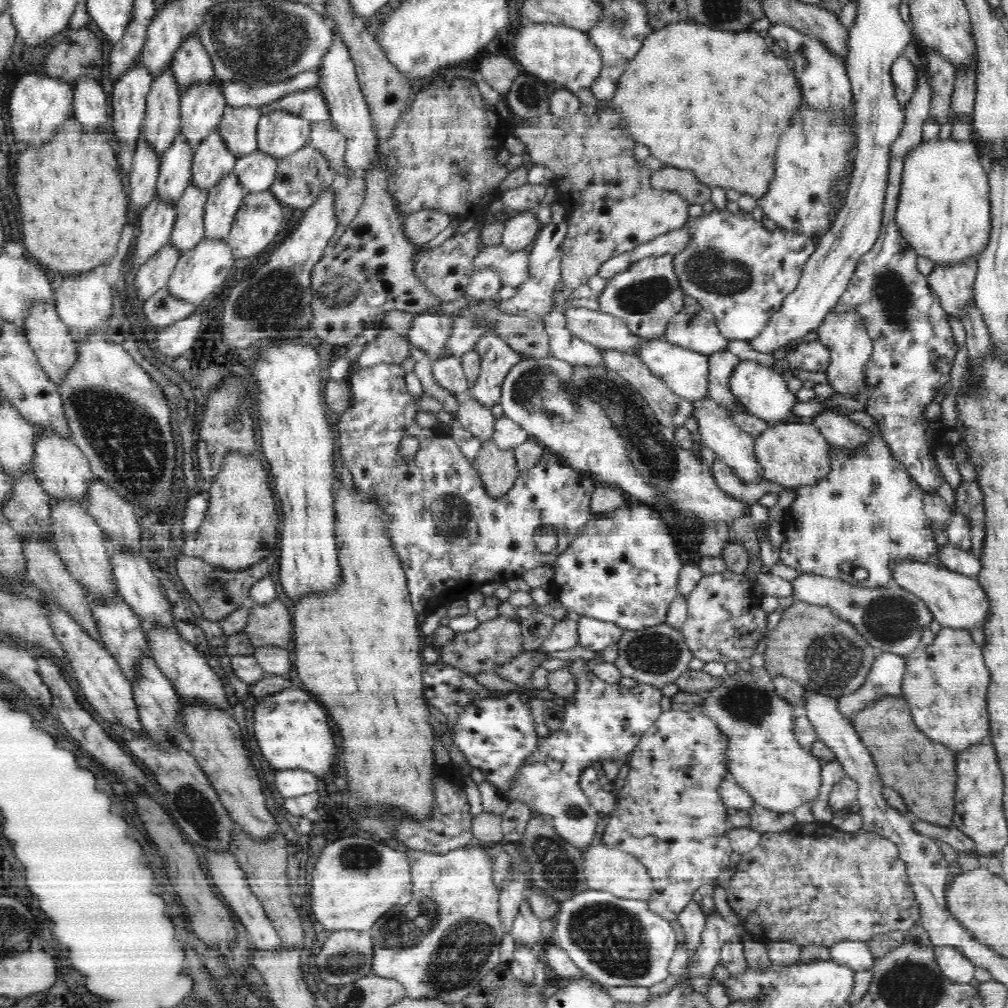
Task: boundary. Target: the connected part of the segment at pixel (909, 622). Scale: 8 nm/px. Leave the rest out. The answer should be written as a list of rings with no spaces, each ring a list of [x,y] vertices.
[[[798,573],[792,581],[793,598],[811,605],[828,606],[844,620],[851,621],[870,647],[882,653],[904,658],[919,647],[924,628],[933,624],[933,614],[916,595],[901,590],[896,584],[874,588],[852,586],[840,579],[812,573]]]

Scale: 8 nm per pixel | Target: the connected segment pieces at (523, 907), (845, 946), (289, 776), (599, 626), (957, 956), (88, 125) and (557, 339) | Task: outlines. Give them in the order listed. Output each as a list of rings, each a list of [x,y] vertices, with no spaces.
[[[530,888],[524,892],[524,902],[520,904],[516,918],[513,920],[509,934],[519,946],[536,947],[541,937],[541,920],[533,913],[533,910],[525,901]]]
[[[849,941],[834,943],[829,948],[831,959],[854,970],[871,969],[874,966],[875,958],[868,946],[867,941]]]
[[[300,768],[276,770],[274,782],[276,782],[276,790],[284,799],[298,798],[318,790],[318,780],[314,774]]]
[[[581,616],[577,627],[579,645],[596,653],[602,653],[610,644],[618,643],[623,633],[623,628],[617,624],[601,622],[589,616]]]
[[[955,946],[934,947],[935,961],[946,978],[955,983],[969,983],[978,973],[974,963]]]
[[[84,77],[73,86],[74,118],[82,123],[82,131],[106,133],[105,124],[108,118],[106,92],[96,79]]]
[[[559,309],[550,312],[544,319],[552,357],[571,365],[600,365],[604,363],[602,349],[574,336],[566,326],[565,314]]]

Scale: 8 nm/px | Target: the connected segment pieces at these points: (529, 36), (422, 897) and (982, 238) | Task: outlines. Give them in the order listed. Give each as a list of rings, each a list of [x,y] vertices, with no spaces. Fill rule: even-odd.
[[[532,23],[522,24],[522,30],[514,38],[516,60],[546,83],[556,84],[556,88],[568,89],[577,94],[582,88],[591,88],[594,80],[602,72],[600,51],[588,40],[588,34],[563,24]]]
[[[464,846],[458,848],[458,850],[452,850],[448,854],[425,853],[411,866],[411,881],[414,884],[411,902],[402,907],[392,907],[392,912],[388,912],[388,916],[384,916],[384,920],[380,920],[380,924],[376,924],[376,928],[372,928],[371,936],[372,940],[374,940],[375,956],[372,959],[370,974],[396,979],[400,984],[404,985],[408,998],[431,997],[432,1000],[447,1001],[448,1003],[458,1002],[468,996],[472,989],[500,963],[499,946],[502,936],[504,936],[505,928],[502,925],[502,921],[500,921],[499,915],[501,888],[498,885],[494,885],[494,881],[492,881],[492,858],[480,846]]]
[[[934,138],[910,149],[895,220],[916,254],[930,258],[935,265],[979,256],[987,248],[992,221],[989,179],[980,167],[978,146],[971,141]]]

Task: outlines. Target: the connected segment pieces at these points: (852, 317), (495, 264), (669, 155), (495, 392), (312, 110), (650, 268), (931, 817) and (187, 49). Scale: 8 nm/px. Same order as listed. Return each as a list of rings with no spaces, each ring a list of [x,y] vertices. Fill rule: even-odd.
[[[832,313],[816,328],[819,340],[830,350],[831,361],[827,380],[836,393],[845,394],[858,402],[867,402],[867,395],[860,393],[860,386],[866,385],[864,368],[873,351],[872,339],[864,326],[864,317],[857,313]]]
[[[504,246],[481,247],[473,258],[474,273],[493,268],[502,284],[517,288],[528,278],[528,250],[511,252]]]
[[[674,23],[657,31],[652,31],[643,46],[636,53],[636,56],[624,68],[624,72],[617,78],[617,88],[613,92],[611,99],[601,101],[597,104],[599,113],[605,114],[606,110],[616,115],[619,128],[632,138],[633,142],[640,142],[648,146],[650,154],[662,162],[664,167],[674,167],[680,170],[691,171],[696,179],[710,188],[719,187],[726,191],[735,189],[741,195],[751,195],[756,199],[764,197],[764,192],[769,188],[769,182],[773,181],[776,146],[780,142],[780,132],[784,130],[784,120],[788,120],[788,112],[796,108],[796,104],[805,104],[797,84],[797,78],[793,74],[793,63],[782,51],[778,50],[778,56],[770,52],[766,46],[764,37],[755,30],[750,32],[740,32],[740,36],[732,36],[732,32],[720,32],[720,28],[710,28],[702,24]]]
[[[494,333],[484,334],[474,346],[474,352],[482,359],[482,372],[469,391],[480,404],[492,408],[500,402],[501,384],[508,371],[523,358],[520,353],[510,349],[510,345]]]
[[[307,88],[306,90],[286,94],[284,98],[259,106],[259,109],[262,113],[269,113],[274,110],[292,112],[310,122],[330,119],[327,102],[317,88]]]
[[[664,254],[641,258],[628,265],[622,272],[616,273],[606,282],[602,294],[598,296],[598,311],[603,314],[616,316],[626,323],[632,334],[642,339],[663,338],[665,326],[676,316],[684,305],[684,291],[676,278],[673,267],[673,255]]]
[[[882,696],[876,702],[866,704],[864,708],[850,716],[853,728],[856,730],[860,740],[864,746],[868,748],[868,752],[872,757],[878,775],[880,775],[883,787],[892,788],[898,792],[903,799],[904,806],[909,809],[909,812],[915,818],[936,824],[938,826],[950,827],[954,815],[953,805],[955,804],[955,793],[957,788],[956,782],[956,752],[944,746],[940,742],[936,742],[928,736],[925,736],[913,722],[911,709],[909,704],[902,697]],[[938,782],[940,790],[944,790],[944,804],[928,804],[926,798],[930,794],[934,794],[934,788],[930,788],[930,784]]]
[[[190,33],[181,41],[172,56],[170,69],[174,72],[181,90],[214,80],[214,67],[211,56],[200,39],[200,33]]]

